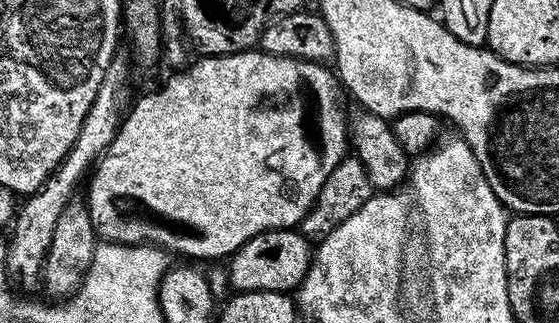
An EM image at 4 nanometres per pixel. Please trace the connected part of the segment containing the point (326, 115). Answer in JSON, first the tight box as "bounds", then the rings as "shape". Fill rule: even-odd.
{"bounds":[87,51,351,261],"shape":[[[264,51],[228,53],[222,57],[205,55],[200,59],[202,61],[194,60],[188,67],[174,72],[177,74],[162,89],[157,89],[154,93],[139,98],[137,102],[136,100],[132,102],[131,108],[124,114],[112,143],[105,148],[92,170],[87,181],[87,186],[89,185],[87,204],[93,230],[97,232],[102,242],[117,241],[121,245],[152,243],[170,254],[182,253],[185,256],[182,258],[185,259],[193,259],[189,257],[198,257],[201,261],[213,261],[216,257],[228,259],[236,253],[240,245],[247,243],[255,235],[272,229],[291,229],[300,226],[301,220],[308,215],[309,209],[316,203],[324,181],[350,152],[351,125],[347,117],[345,121],[345,105],[341,102],[343,86],[332,68],[315,61],[276,57]],[[289,120],[293,120],[297,126],[293,130],[280,129],[280,125],[287,124]],[[312,121],[317,124],[317,134],[309,130]],[[241,145],[245,149],[257,149],[257,158],[253,158],[249,153],[241,153]]]}

